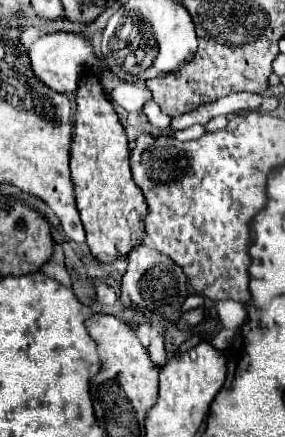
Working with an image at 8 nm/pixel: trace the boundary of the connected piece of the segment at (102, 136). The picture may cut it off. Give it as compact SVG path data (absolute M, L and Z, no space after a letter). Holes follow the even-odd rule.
M83 77L77 89L75 131L71 143L71 177L77 209L87 233L87 245L101 263L111 263L143 243L147 205L141 189L131 179L129 145L125 127L115 113L97 77ZM135 219L135 221L131 221Z

